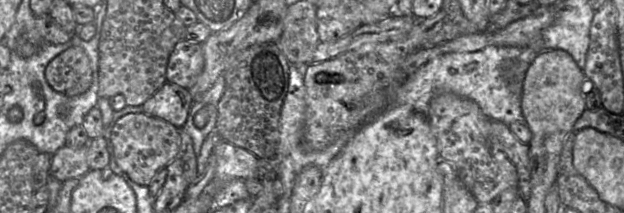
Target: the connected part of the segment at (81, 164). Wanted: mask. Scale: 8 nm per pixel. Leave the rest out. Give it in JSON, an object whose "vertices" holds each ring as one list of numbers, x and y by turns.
{"vertices":[[88,144,73,148,64,145,51,156,50,175,64,182,72,178,81,178,90,171,87,162]]}

